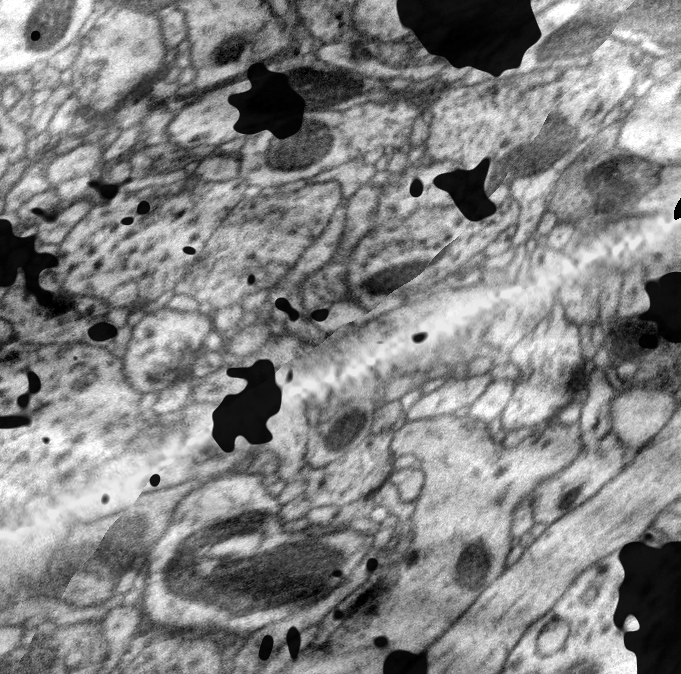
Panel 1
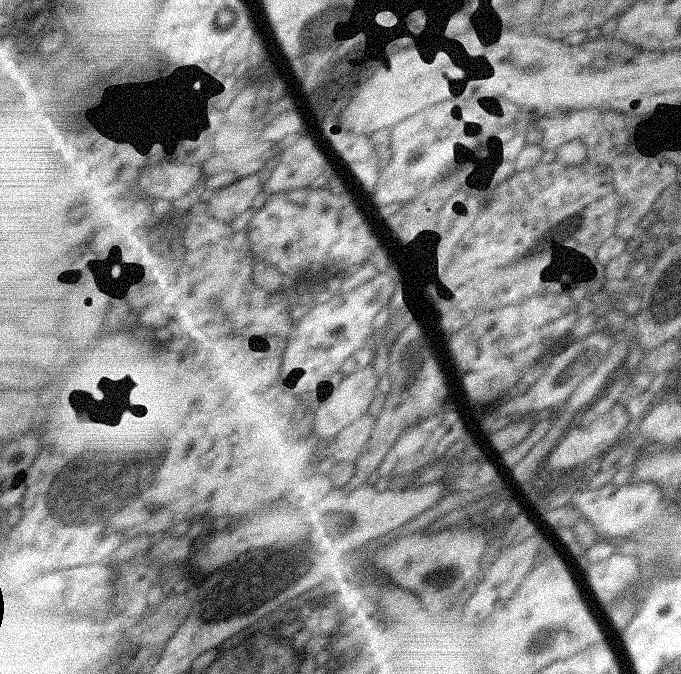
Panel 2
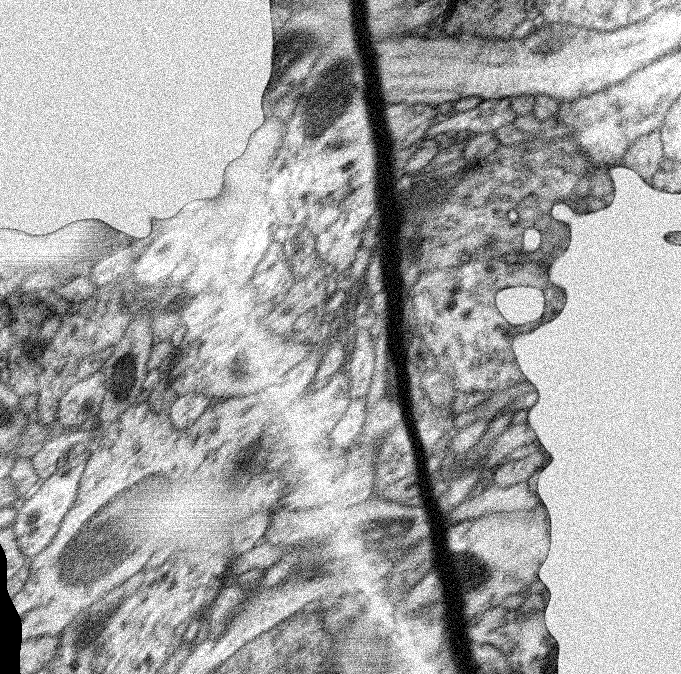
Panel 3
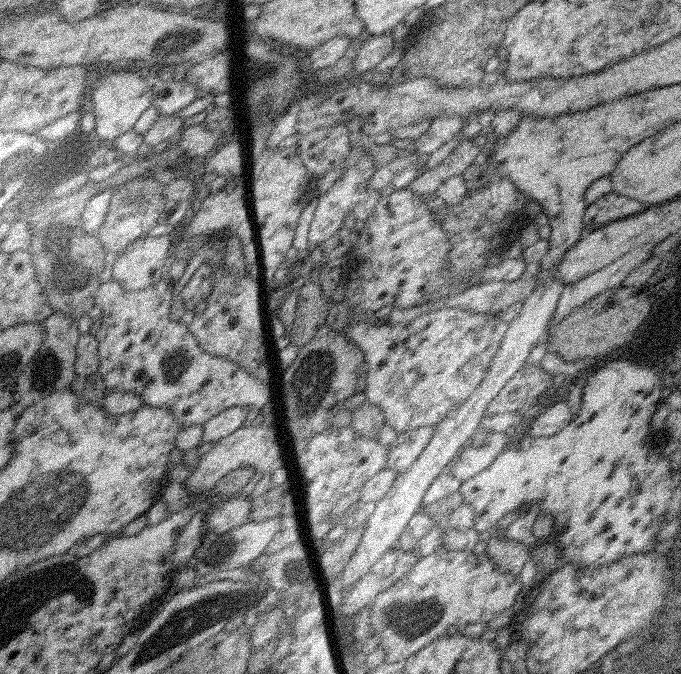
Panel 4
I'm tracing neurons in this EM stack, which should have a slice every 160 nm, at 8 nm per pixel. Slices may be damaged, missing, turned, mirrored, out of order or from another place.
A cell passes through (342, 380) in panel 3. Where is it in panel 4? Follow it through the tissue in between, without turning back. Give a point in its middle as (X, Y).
(263, 446)

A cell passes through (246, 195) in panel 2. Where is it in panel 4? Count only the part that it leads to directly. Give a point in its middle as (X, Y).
(139, 267)

